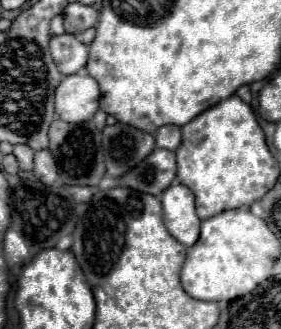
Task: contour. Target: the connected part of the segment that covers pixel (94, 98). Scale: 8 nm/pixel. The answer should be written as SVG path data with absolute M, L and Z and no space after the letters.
M71 74L55 90L55 114L65 122L91 120L99 110L97 80L87 74Z

